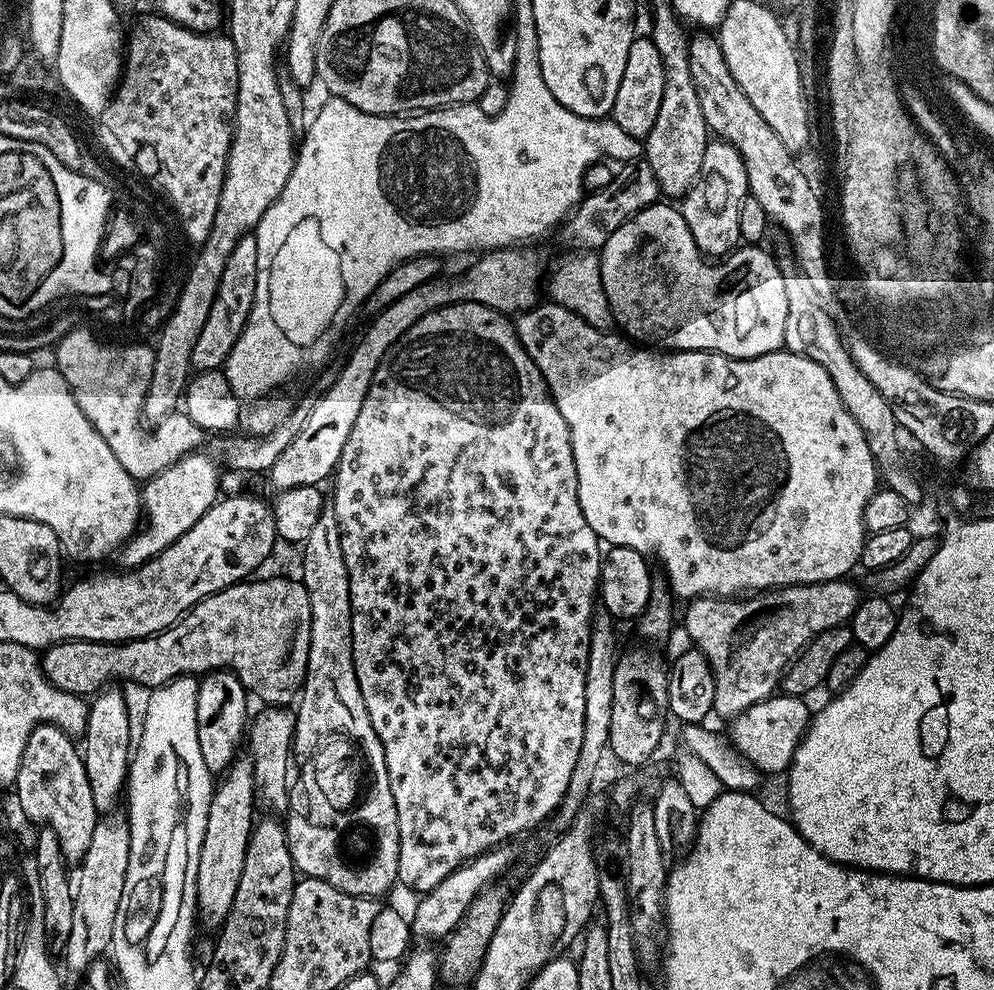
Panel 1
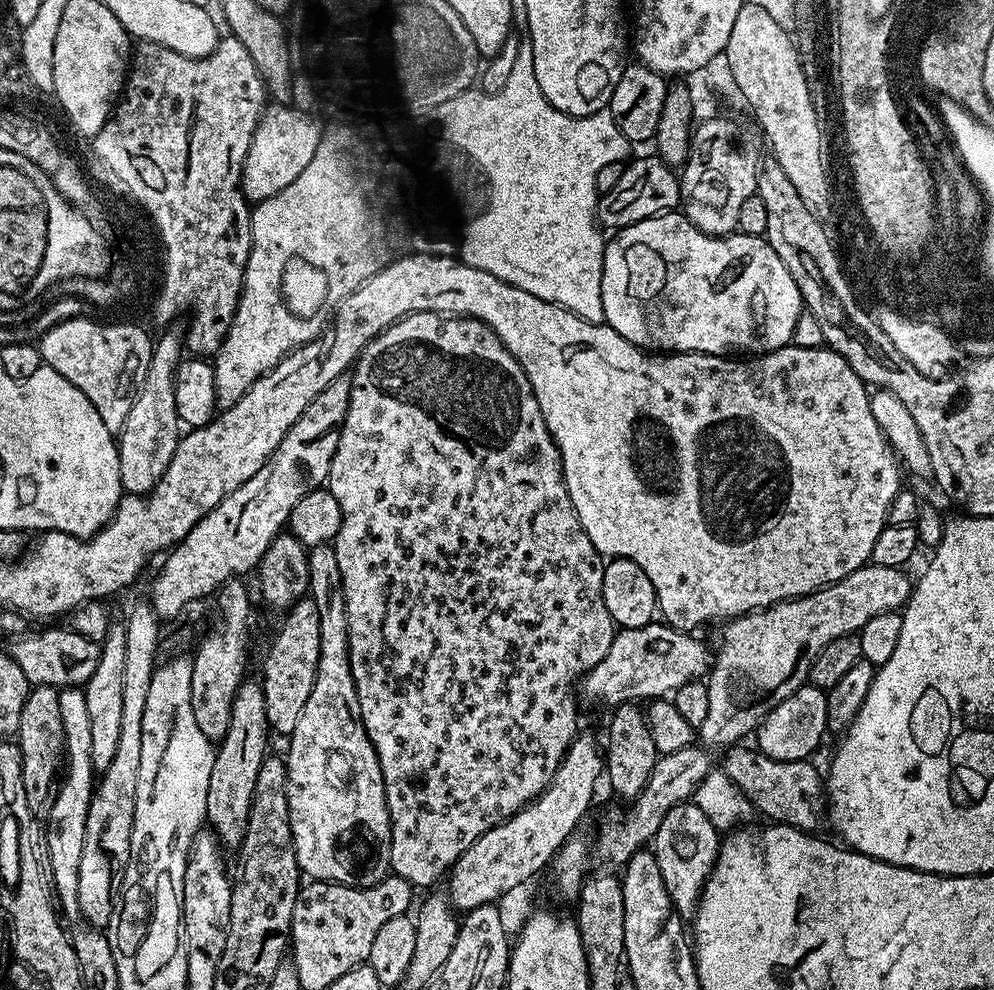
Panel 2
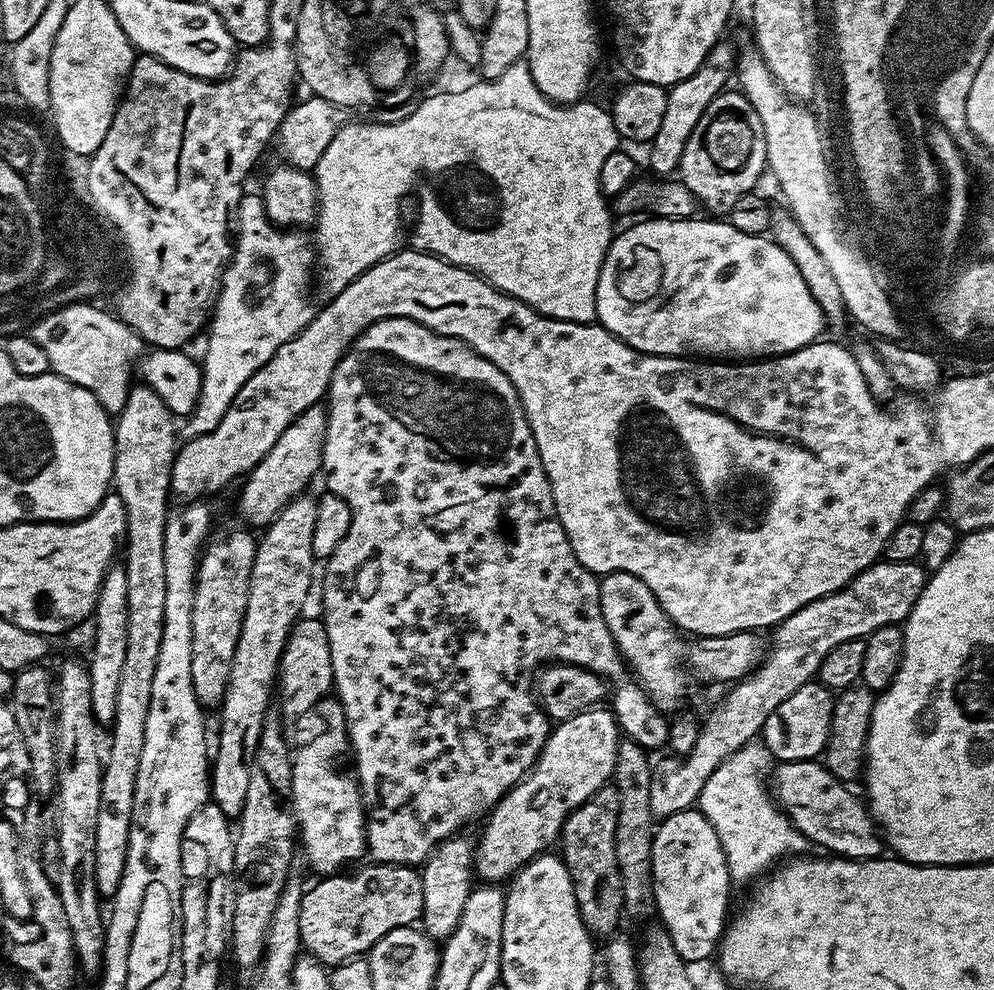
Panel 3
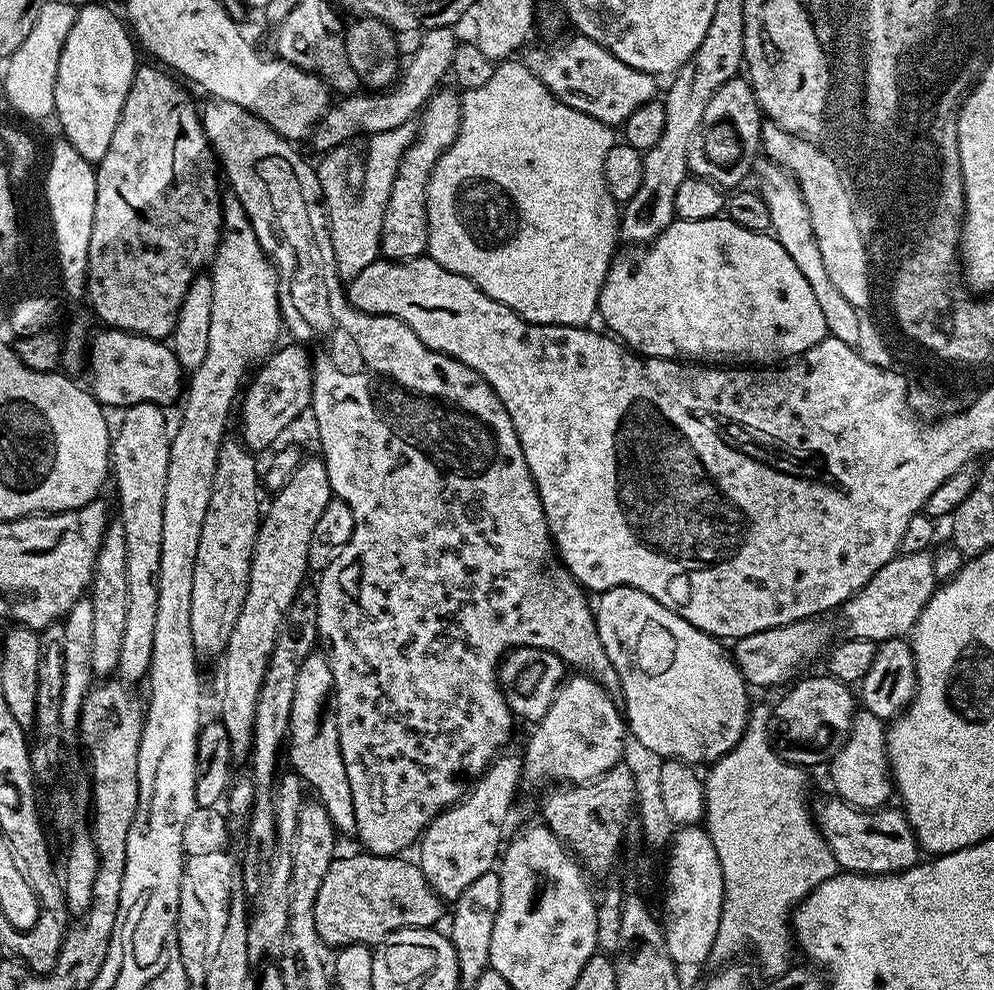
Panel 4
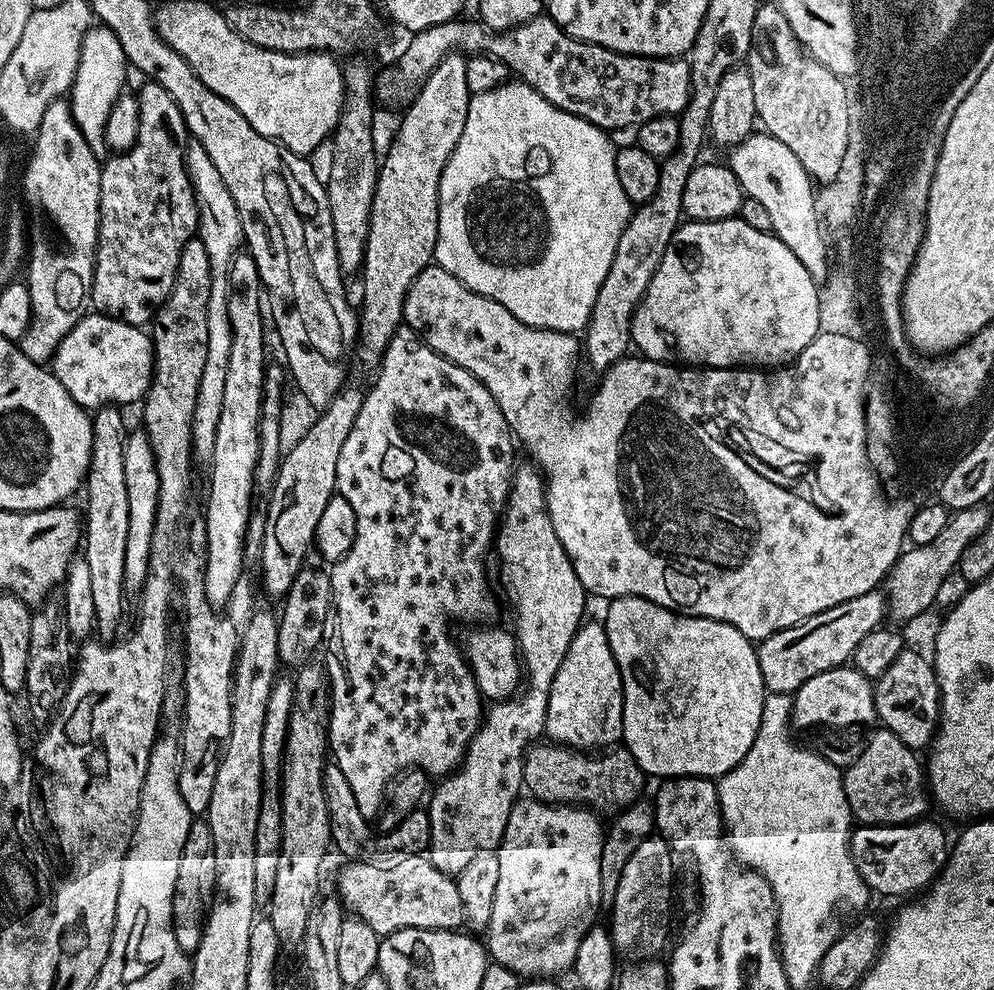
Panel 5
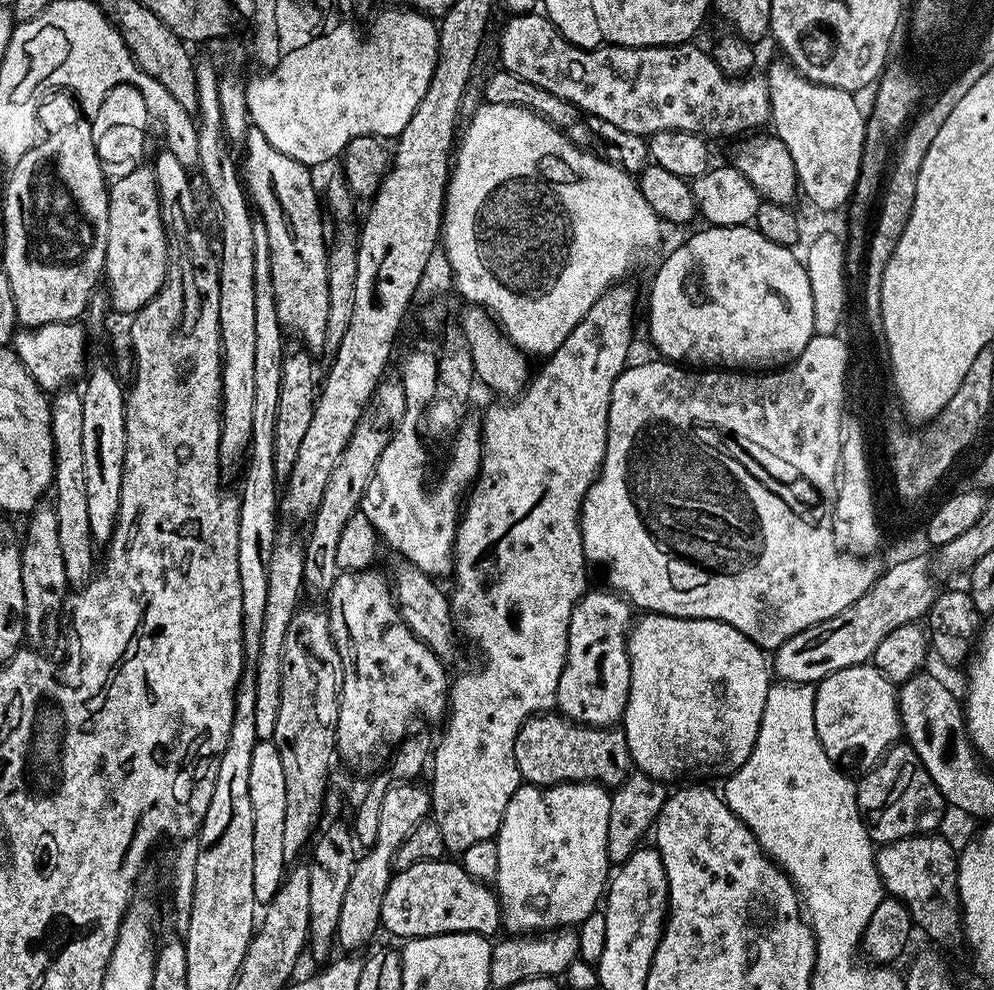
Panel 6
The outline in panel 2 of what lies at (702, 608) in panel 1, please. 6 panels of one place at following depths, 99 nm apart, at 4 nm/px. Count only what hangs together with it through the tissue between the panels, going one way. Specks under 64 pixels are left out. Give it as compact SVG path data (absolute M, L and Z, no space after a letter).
M871 562L854 570L846 578L833 584L827 584L817 592L805 596L796 596L792 600L783 600L759 612L747 612L744 616L733 616L723 625L720 632L720 653L715 653L706 676L710 707L706 709L706 722L698 726L698 740L708 748L723 750L739 744L763 724L774 706L793 696L808 680L808 672L817 654L834 638L859 633L870 618L877 614L895 612L903 609L912 595L913 581L908 581L904 568L878 566Z

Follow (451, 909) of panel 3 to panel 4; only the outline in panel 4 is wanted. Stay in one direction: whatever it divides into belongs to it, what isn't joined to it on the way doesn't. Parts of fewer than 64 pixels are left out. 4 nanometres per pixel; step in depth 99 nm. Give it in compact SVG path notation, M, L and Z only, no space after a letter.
M508 755L497 756L457 804L444 808L430 821L418 841L422 874L445 902L456 901L466 886L497 867L506 840L504 823L512 812L516 787L522 784L521 757Z

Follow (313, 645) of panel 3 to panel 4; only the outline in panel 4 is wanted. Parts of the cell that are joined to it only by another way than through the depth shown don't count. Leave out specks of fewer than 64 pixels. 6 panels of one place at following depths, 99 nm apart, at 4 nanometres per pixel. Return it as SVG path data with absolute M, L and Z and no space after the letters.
M313 654L302 662L302 670L298 670L298 683L294 685L294 706L287 730L286 760L292 763L291 771L307 787L309 784L316 791L313 792L315 799L319 800L326 814L330 814L330 822L337 833L352 834L356 831L354 802L350 794L350 778L346 778L346 766L338 746L336 713L329 710L334 700L334 674L330 674L328 661L327 655Z

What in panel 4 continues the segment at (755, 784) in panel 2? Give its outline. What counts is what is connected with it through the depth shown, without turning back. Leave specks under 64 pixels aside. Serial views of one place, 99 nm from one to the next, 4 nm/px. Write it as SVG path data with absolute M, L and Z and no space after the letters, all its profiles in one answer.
M839 798L832 800L815 801L814 819L817 828L824 836L824 841L834 854L837 865L846 872L860 872L863 876L889 876L891 872L904 872L912 868L921 859L922 849L916 840L916 835L911 826L908 825L908 817L903 811L892 809L892 806L885 806L875 810L861 810L853 804Z

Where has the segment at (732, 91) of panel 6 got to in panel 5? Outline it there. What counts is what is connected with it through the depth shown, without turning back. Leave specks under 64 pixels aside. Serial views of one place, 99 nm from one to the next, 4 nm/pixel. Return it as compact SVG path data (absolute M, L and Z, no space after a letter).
M541 14L535 16L526 24L519 24L505 32L489 32L484 25L475 19L464 20L457 18L447 20L438 26L430 26L426 30L413 35L410 46L406 52L395 61L393 68L379 73L378 96L384 100L404 100L421 88L430 78L434 66L442 62L451 52L461 54L484 53L498 58L508 67L509 73L517 81L530 85L546 102L558 106L575 116L581 116L605 130L612 128L635 129L644 120L658 118L659 116L679 117L680 112L688 104L692 93L692 65L684 58L665 58L662 56L628 56L625 52L615 52L597 44L589 44L586 40L576 40L568 36L564 29L552 20L551 16Z

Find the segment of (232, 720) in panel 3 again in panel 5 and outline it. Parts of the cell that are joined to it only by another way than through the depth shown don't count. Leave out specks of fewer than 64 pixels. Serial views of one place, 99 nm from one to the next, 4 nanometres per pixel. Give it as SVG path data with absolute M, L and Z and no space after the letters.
M352 382L345 383L339 394L319 413L320 416L304 432L304 437L283 453L276 479L270 485L272 498L268 502L268 512L264 519L264 540L258 545L260 552L260 580L270 595L283 598L290 590L290 582L294 582L294 574L302 566L302 562L310 555L316 538L318 518L322 518L322 510L326 510L326 502L336 492L336 475L338 474L338 453L342 451L342 442L346 442L346 434L354 426L358 412L362 410L365 389Z

